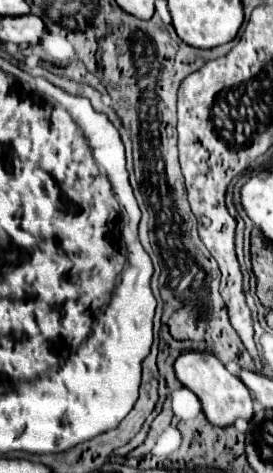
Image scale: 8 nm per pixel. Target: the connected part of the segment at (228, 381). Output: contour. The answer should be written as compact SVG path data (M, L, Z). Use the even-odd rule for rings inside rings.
M196 350L182 352L174 360L174 372L176 372L176 378L198 396L202 404L202 412L210 424L230 426L236 422L236 418L250 420L254 416L254 408L252 408L254 400L250 392L244 388L242 380L230 374L216 356L210 356L210 352L196 352Z

